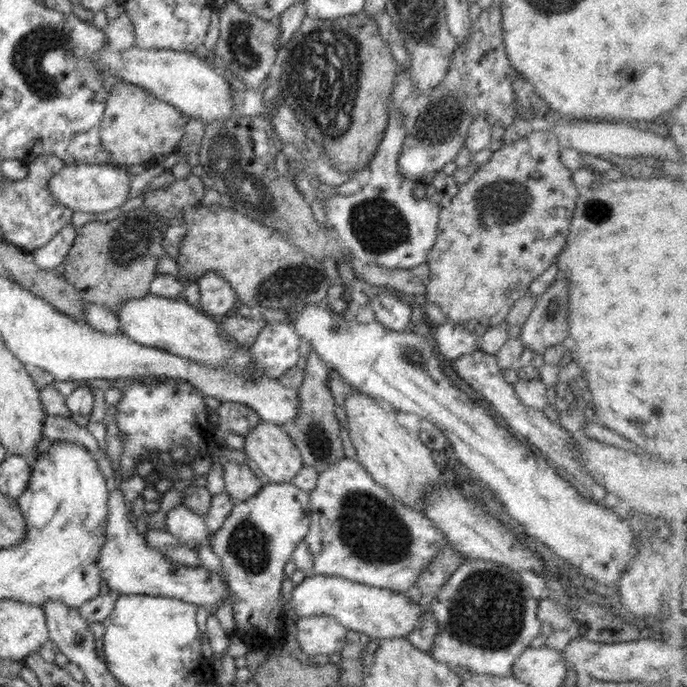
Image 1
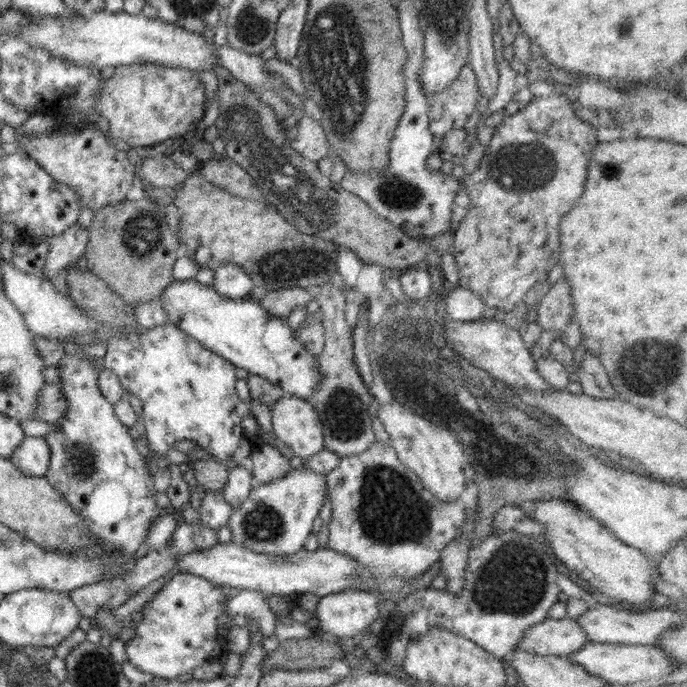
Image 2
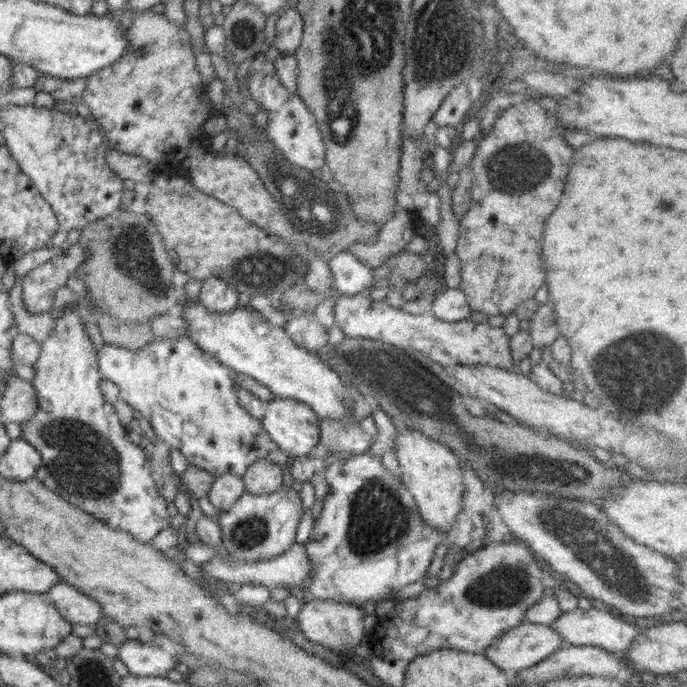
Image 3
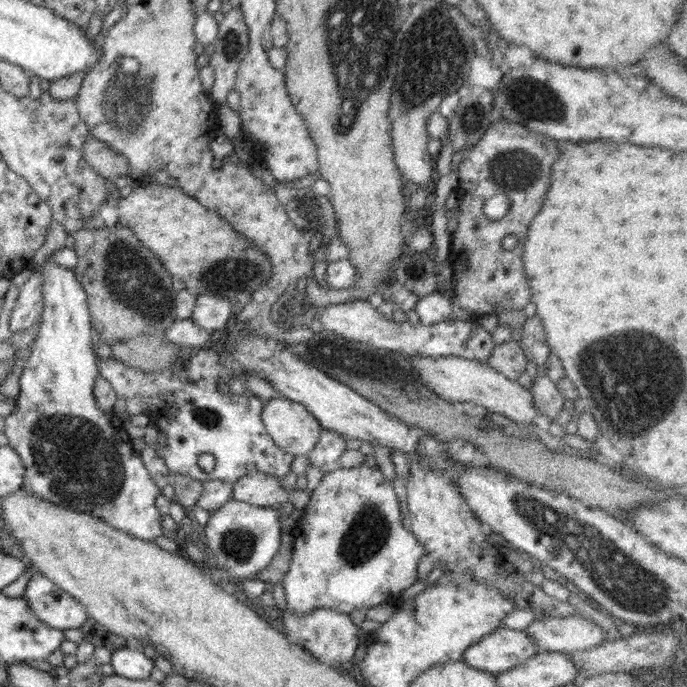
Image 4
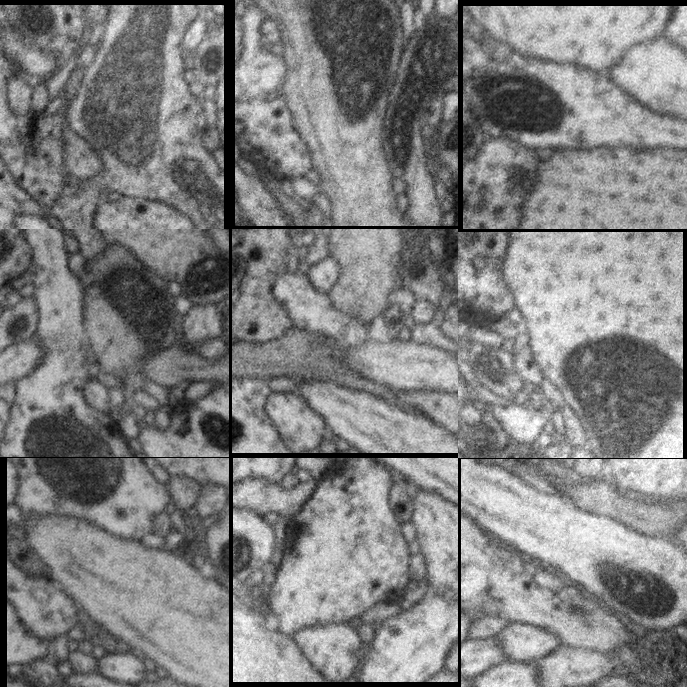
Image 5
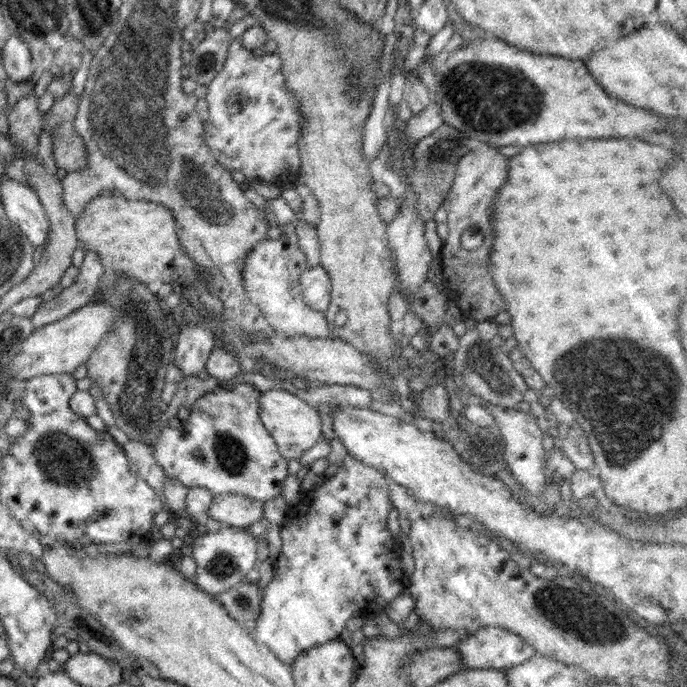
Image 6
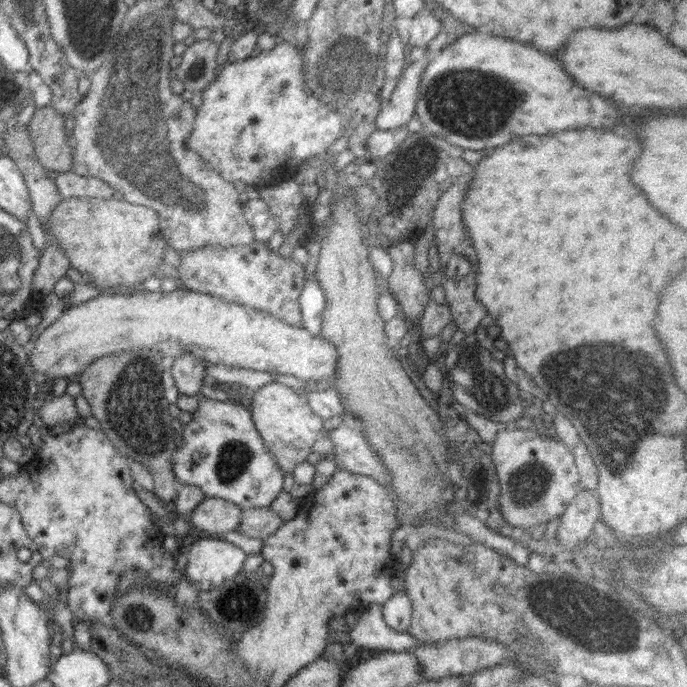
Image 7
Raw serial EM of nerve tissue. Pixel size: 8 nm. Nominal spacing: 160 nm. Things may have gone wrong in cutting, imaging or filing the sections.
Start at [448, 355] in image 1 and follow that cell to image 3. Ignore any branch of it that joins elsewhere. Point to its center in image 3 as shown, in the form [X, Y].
[451, 306]

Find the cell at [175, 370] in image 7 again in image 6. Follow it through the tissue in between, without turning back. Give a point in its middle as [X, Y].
[196, 343]

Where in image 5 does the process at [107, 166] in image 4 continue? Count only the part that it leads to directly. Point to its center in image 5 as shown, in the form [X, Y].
[82, 161]

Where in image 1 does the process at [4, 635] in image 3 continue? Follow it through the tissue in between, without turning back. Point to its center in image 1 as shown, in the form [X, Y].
[10, 629]

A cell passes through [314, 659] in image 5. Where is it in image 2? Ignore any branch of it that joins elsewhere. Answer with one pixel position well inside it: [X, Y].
[346, 614]

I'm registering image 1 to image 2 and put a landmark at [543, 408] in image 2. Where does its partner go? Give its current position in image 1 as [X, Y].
[514, 443]

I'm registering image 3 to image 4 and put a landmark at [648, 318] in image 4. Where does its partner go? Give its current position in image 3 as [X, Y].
[648, 318]

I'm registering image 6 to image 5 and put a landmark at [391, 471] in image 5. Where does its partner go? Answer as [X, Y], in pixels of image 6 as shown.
[387, 476]

